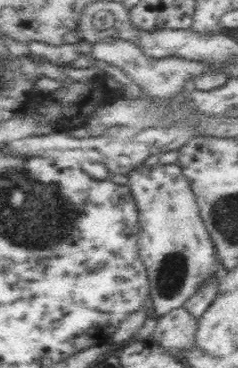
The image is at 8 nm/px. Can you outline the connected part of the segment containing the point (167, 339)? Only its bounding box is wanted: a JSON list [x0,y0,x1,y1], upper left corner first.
[149,307,197,351]

